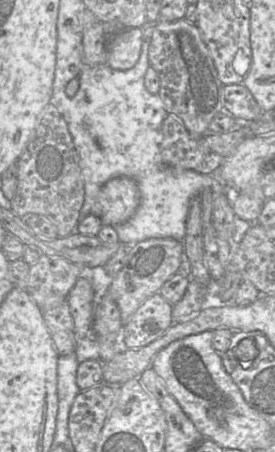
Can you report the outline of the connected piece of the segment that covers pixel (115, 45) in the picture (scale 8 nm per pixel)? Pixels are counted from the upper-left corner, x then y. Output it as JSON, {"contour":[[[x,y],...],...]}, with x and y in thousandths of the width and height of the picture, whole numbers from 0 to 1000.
{"contour":[[[516,62],[458,64],[393,93],[385,142],[422,155],[476,153],[505,133],[516,106]]]}

